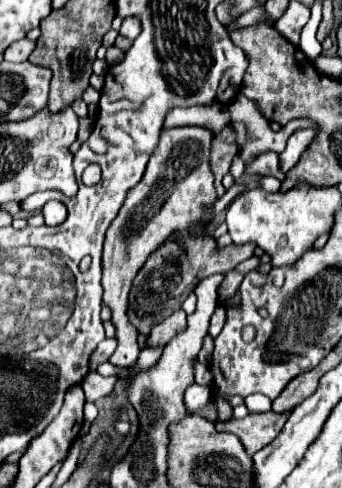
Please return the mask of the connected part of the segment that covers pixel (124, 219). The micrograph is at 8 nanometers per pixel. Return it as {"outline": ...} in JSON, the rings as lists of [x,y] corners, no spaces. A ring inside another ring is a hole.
{"outline":[[[177,127],[165,129],[161,141],[149,159],[143,179],[127,193],[123,207],[113,219],[105,235],[103,247],[103,301],[113,309],[113,323],[117,327],[119,347],[109,357],[109,363],[119,367],[131,367],[137,361],[139,343],[135,327],[127,319],[127,295],[137,269],[145,263],[145,257],[161,245],[173,231],[185,229],[193,223],[209,223],[211,219],[203,213],[203,205],[215,201],[213,171],[209,165],[213,133],[205,127]]]}

